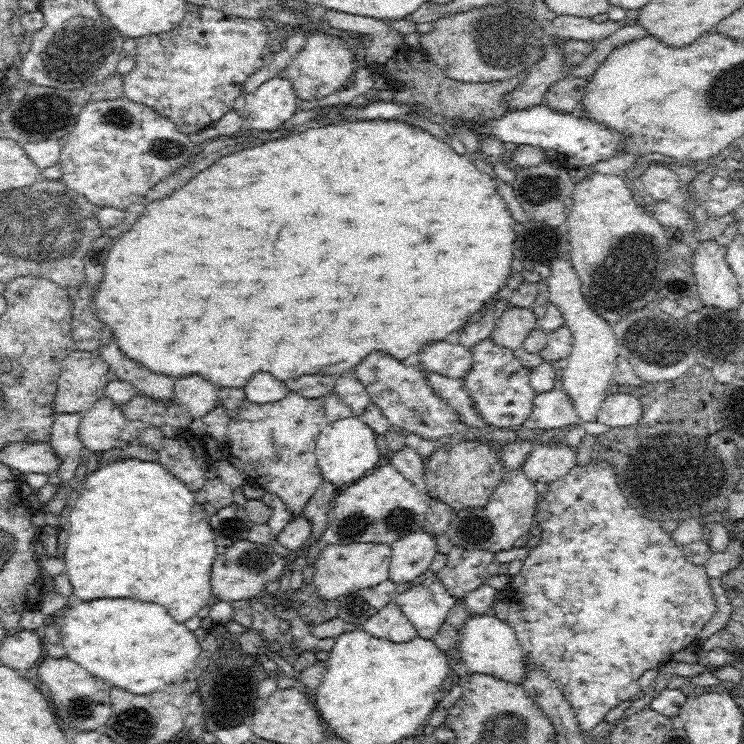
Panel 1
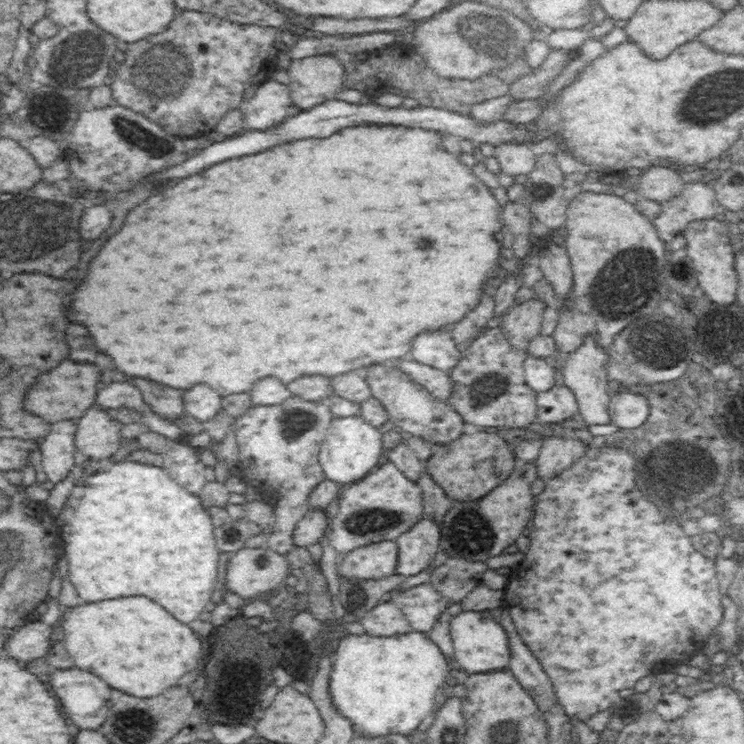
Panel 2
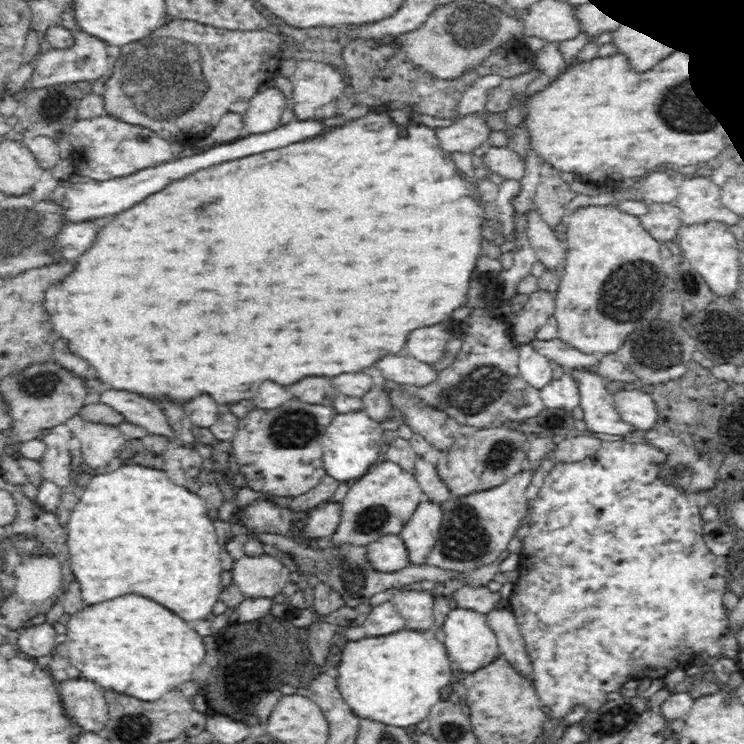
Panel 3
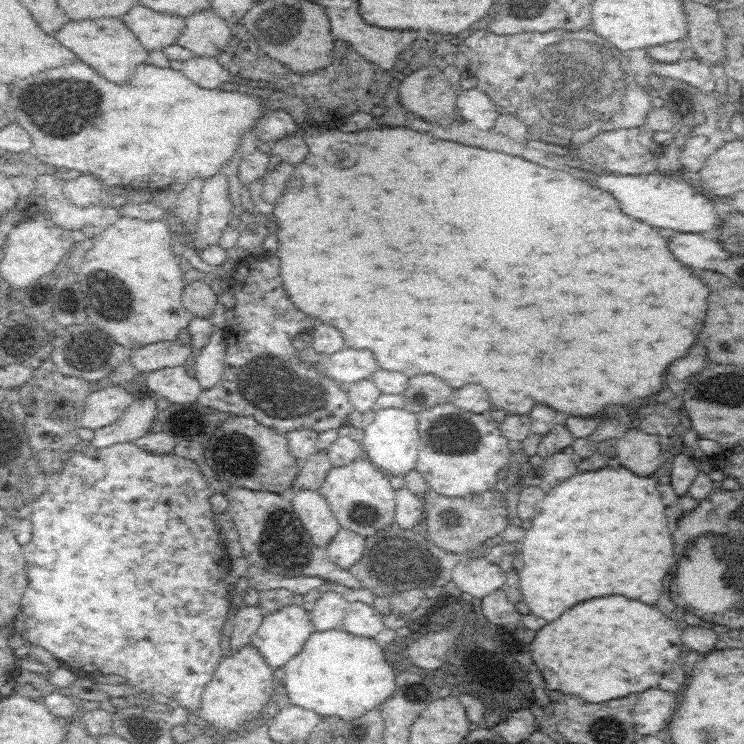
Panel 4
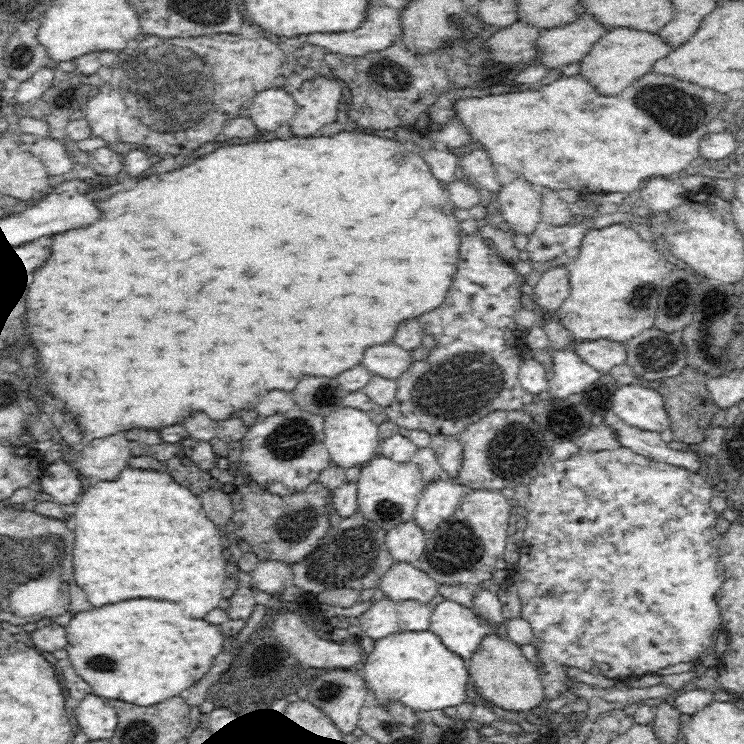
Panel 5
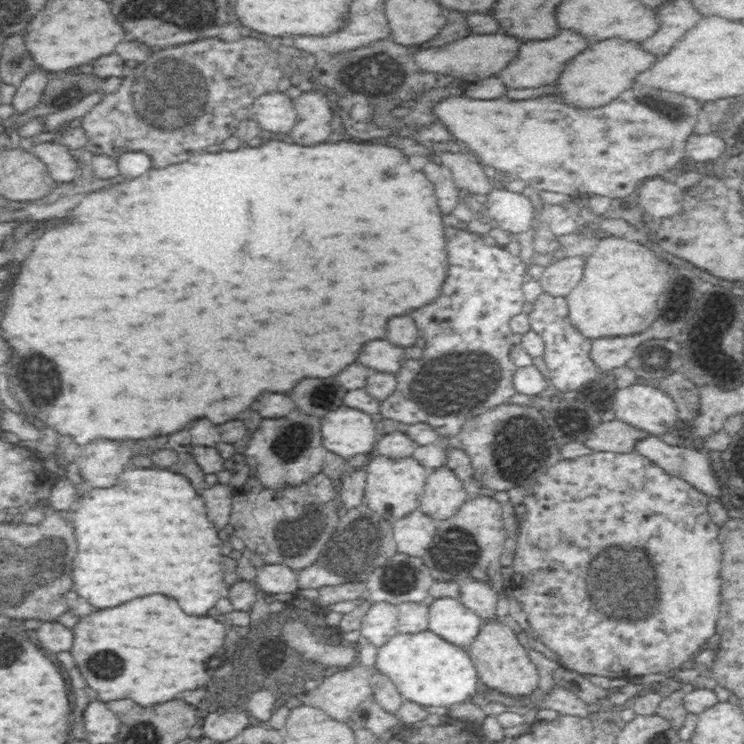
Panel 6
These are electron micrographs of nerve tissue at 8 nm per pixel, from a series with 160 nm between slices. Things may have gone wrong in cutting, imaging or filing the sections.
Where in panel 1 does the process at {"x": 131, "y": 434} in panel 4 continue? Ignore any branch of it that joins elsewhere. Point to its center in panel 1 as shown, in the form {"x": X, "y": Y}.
{"x": 589, "y": 369}

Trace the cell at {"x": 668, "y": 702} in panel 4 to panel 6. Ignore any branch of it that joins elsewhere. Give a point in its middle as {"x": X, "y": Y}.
{"x": 103, "y": 725}

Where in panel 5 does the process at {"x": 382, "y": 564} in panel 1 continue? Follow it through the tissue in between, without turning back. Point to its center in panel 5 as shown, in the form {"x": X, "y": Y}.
{"x": 407, "y": 542}

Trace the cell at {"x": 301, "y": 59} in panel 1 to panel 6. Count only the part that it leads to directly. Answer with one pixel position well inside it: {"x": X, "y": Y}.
{"x": 314, "y": 126}

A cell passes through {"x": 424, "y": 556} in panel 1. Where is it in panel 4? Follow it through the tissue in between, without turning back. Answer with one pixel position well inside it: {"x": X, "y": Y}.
{"x": 312, "y": 510}

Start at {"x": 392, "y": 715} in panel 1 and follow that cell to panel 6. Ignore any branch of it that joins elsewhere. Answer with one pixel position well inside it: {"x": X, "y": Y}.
{"x": 428, "y": 671}

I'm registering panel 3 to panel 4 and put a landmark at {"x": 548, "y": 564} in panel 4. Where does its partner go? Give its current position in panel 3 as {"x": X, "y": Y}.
{"x": 195, "y": 564}

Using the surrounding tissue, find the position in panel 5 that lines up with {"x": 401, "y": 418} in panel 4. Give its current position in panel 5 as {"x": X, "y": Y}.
{"x": 342, "y": 418}

